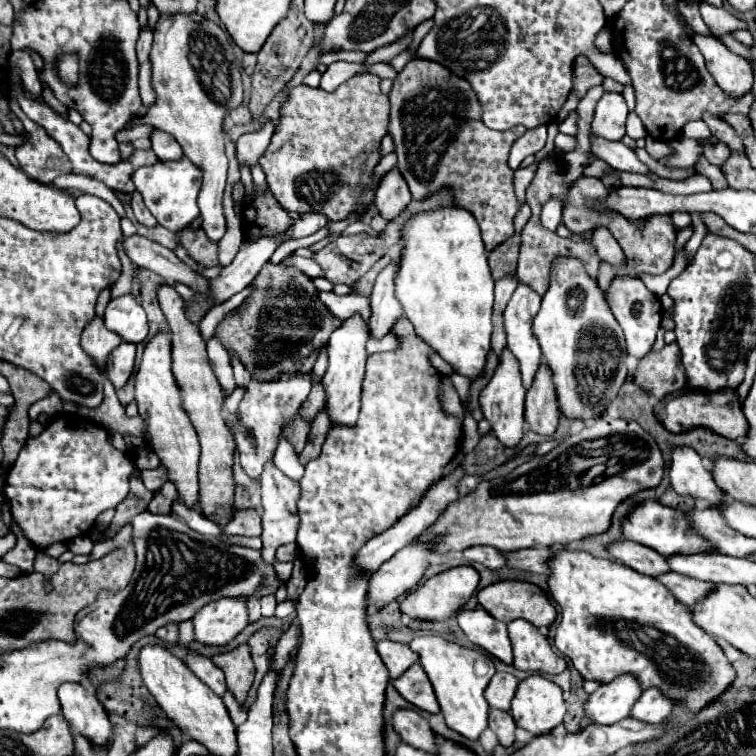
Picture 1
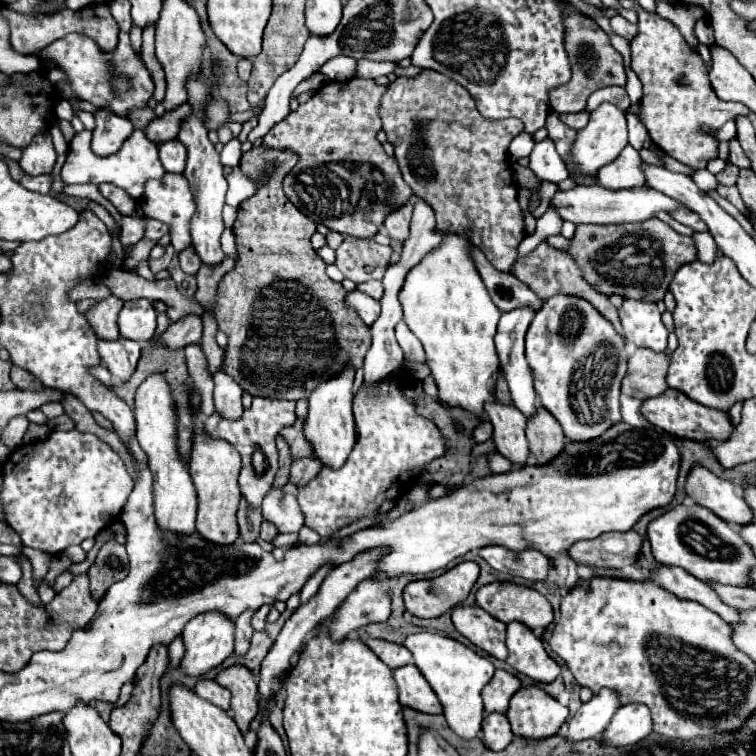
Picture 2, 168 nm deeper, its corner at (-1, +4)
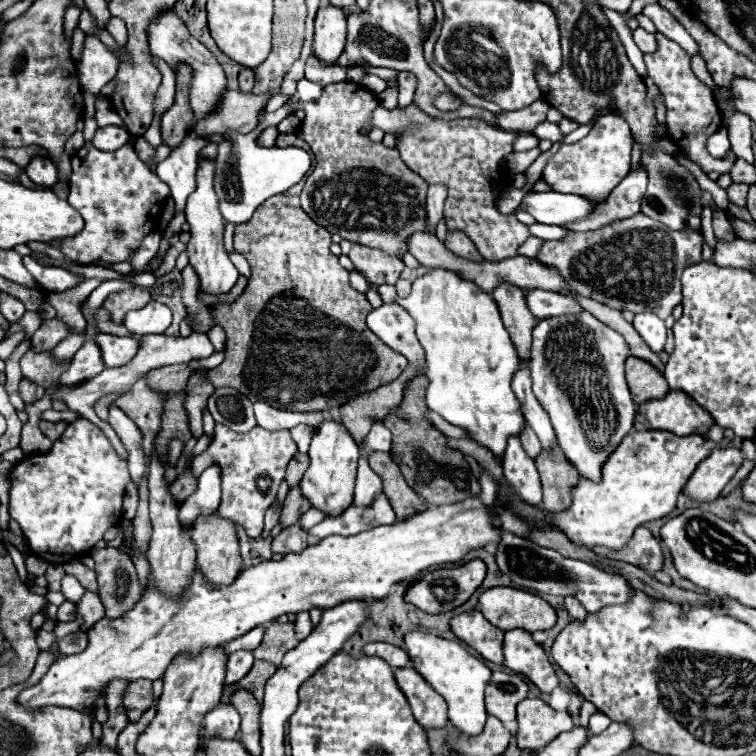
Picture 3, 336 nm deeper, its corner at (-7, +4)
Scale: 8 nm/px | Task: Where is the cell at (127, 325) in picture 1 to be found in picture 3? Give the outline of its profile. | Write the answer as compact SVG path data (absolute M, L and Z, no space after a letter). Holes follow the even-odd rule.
M150 300L148 306L140 310L132 310L124 316L124 326L134 334L162 334L172 324L172 312L166 304L158 300Z

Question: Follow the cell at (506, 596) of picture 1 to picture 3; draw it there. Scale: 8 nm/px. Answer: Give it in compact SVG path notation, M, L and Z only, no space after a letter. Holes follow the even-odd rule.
M504 586L488 588L488 590L484 590L484 592L480 594L478 608L480 608L480 612L482 612L494 626L498 626L498 628L504 630L504 632L514 630L514 628L522 628L522 630L526 630L526 632L550 630L550 628L556 624L556 610L554 610L546 600L542 600L542 598L536 596L536 594L518 590L518 588L504 588Z

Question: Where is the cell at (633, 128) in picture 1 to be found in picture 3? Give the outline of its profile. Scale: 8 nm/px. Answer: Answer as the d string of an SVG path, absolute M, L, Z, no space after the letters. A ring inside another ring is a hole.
M638 166L612 190L608 200L596 212L592 212L584 220L578 220L572 224L562 224L562 228L566 228L568 232L588 232L588 230L606 226L612 220L620 220L620 218L638 214L646 184L648 184L648 176L644 174L644 168Z

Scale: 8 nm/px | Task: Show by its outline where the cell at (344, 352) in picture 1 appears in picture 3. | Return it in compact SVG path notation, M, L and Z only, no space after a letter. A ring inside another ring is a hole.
M324 422L318 432L312 438L310 444L310 468L306 470L302 482L300 482L300 490L302 496L310 502L312 508L322 510L326 516L340 516L346 508L350 508L352 500L354 500L354 482L356 482L356 468L358 468L358 444L354 442L352 434L346 430L346 426L342 422Z

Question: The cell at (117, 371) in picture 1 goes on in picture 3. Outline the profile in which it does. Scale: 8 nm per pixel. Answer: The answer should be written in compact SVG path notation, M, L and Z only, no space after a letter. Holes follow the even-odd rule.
M98 334L96 344L102 350L102 360L106 368L118 368L128 364L136 352L138 352L138 342L134 338L120 338L112 334Z

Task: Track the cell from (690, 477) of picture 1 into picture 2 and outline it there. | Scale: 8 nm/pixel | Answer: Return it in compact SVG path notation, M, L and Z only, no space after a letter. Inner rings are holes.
M694 464L688 472L688 478L686 478L686 494L700 506L706 506L710 508L716 516L724 518L726 522L732 522L732 524L742 524L742 522L750 522L752 518L752 510L746 506L738 486L734 486L732 482L728 480L722 480L718 478L716 474L712 474L708 468L704 468L702 464Z

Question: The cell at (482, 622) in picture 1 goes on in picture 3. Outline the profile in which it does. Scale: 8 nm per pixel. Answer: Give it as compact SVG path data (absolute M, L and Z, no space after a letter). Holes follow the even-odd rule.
M478 608L470 612L456 614L450 620L450 630L470 648L474 648L484 660L502 664L502 640L504 632L496 626L492 626Z

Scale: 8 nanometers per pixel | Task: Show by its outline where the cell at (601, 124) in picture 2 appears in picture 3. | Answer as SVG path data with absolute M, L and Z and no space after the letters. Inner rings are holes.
M604 114L600 116L590 134L586 138L582 138L580 142L574 144L562 144L558 148L556 154L552 154L542 170L542 180L554 190L554 192L564 192L564 194L580 194L582 198L586 198L588 202L592 202L594 206L602 204L608 194L612 192L612 188L616 188L620 184L620 178L626 178L626 174L630 172L630 152L632 152L632 132L628 122L624 122L624 118L614 116L614 114Z

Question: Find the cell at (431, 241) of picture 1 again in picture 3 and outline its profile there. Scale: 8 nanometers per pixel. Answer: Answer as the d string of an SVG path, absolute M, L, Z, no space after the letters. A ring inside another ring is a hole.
M430 270L428 274L424 274L422 278L418 278L414 284L412 284L412 292L408 298L404 300L398 300L400 306L404 306L416 320L416 334L418 334L418 340L426 352L426 376L430 380L428 384L428 390L426 390L426 404L430 410L438 412L446 422L454 424L454 426L460 426L470 440L478 442L480 446L484 446L486 450L490 450L496 458L502 458L504 456L504 450L506 450L506 442L510 436L518 436L522 430L524 430L524 416L520 414L520 406L516 402L516 396L512 394L512 376L518 368L518 354L516 354L516 348L512 346L512 340L508 338L508 332L504 330L504 324L500 322L500 314L496 310L496 302L484 294L484 290L480 290L474 282L468 282L468 280L462 280L458 274L452 274L452 272L446 272L446 270Z

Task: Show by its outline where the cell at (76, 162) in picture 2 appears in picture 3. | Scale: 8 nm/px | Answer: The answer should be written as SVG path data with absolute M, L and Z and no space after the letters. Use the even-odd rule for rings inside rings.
M86 144L78 150L72 160L72 176L70 176L70 196L68 204L82 216L84 230L76 238L66 238L58 242L58 250L72 262L78 264L118 264L132 258L132 254L140 248L142 238L148 236L160 218L160 210L164 200L168 198L168 186L156 178L156 174L138 158L132 146L122 146L116 152L100 152L92 144Z

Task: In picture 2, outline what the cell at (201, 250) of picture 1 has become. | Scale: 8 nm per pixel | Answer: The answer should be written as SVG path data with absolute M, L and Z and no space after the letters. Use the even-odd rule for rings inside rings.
M192 244L188 248L184 248L182 254L178 254L178 258L180 258L180 266L182 266L182 270L186 274L196 274L198 268L202 266L202 260L198 258L198 254L196 254L196 250L194 250Z

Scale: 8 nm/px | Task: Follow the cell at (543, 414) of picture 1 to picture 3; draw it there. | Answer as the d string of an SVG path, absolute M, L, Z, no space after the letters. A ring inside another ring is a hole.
M554 450L554 454L542 452L536 458L536 468L544 490L542 510L550 514L568 510L572 504L572 488L578 484L576 468L560 454L560 450Z

